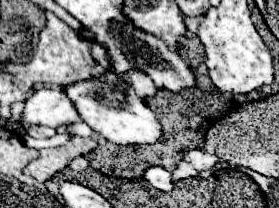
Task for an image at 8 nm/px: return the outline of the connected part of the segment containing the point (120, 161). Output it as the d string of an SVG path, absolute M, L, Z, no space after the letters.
M196 35L184 37L180 41L180 53L186 59L186 63L194 69L196 75L196 87L194 89L184 89L182 93L170 93L170 91L158 91L156 97L148 99L150 109L156 113L158 119L162 119L162 137L160 141L152 145L134 145L134 147L122 147L114 143L100 143L94 151L86 155L90 161L90 167L102 171L104 175L110 177L124 177L124 179L134 179L142 177L142 173L152 167L160 165L168 171L172 171L180 159L182 153L188 149L198 149L204 145L204 135L206 131L220 119L218 117L218 89L212 85L206 65L204 65L204 45Z

